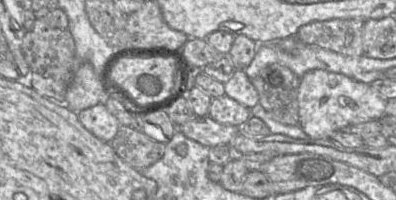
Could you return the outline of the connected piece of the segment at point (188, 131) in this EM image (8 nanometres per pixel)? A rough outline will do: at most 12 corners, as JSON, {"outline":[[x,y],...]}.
{"outline":[[209,115],[177,127],[187,138],[208,148],[230,145],[239,128]]}

